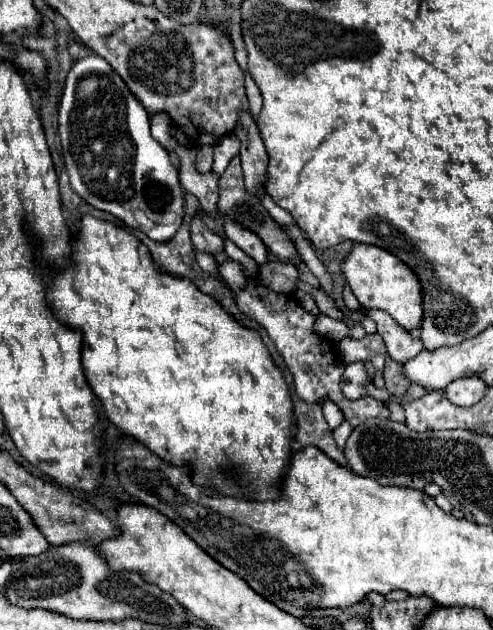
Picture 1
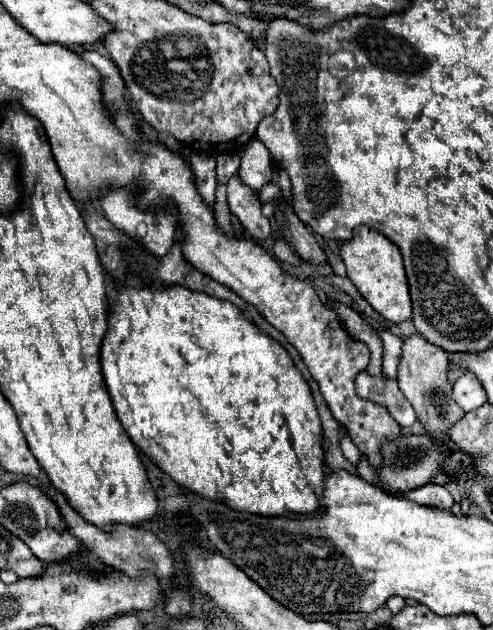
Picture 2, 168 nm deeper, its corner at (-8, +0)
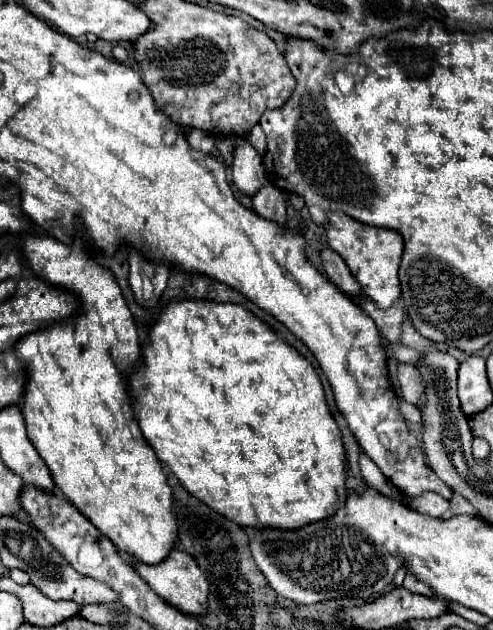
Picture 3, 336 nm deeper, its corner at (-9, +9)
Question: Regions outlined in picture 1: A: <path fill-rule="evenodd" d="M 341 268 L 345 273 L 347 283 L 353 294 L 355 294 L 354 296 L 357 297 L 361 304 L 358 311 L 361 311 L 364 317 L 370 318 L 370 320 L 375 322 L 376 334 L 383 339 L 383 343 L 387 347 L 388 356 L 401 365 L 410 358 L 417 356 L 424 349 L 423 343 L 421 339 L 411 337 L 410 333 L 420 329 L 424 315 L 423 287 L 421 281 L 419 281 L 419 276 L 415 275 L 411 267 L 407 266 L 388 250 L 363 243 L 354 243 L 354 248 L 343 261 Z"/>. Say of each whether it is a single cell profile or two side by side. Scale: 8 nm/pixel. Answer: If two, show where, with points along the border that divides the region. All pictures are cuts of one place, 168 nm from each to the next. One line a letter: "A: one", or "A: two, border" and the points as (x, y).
A: two, border (361, 305), (383, 309), (409, 333)

